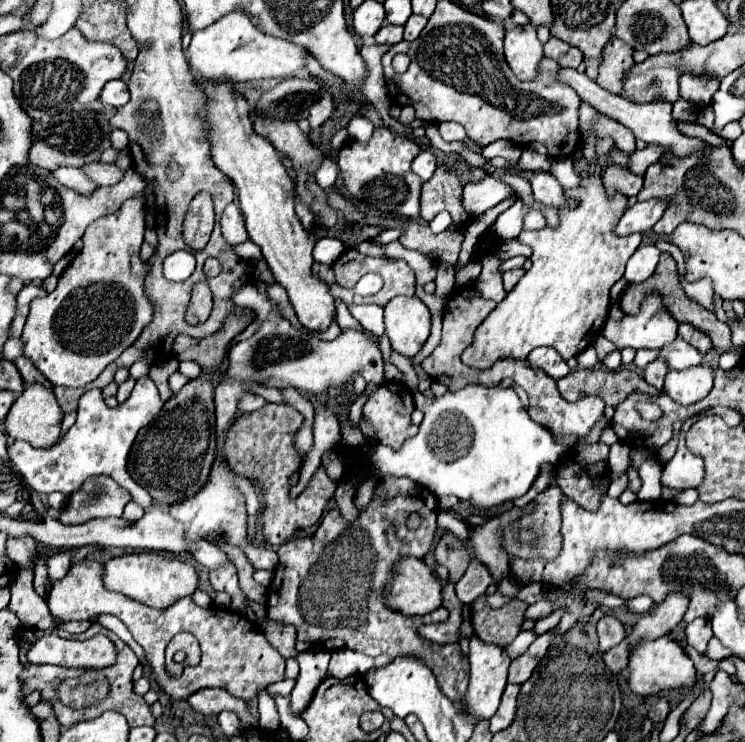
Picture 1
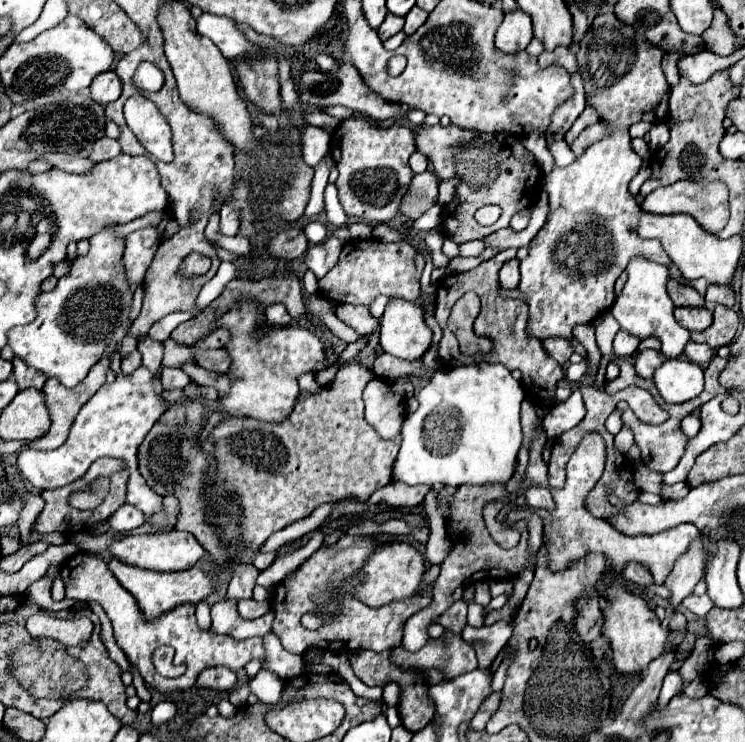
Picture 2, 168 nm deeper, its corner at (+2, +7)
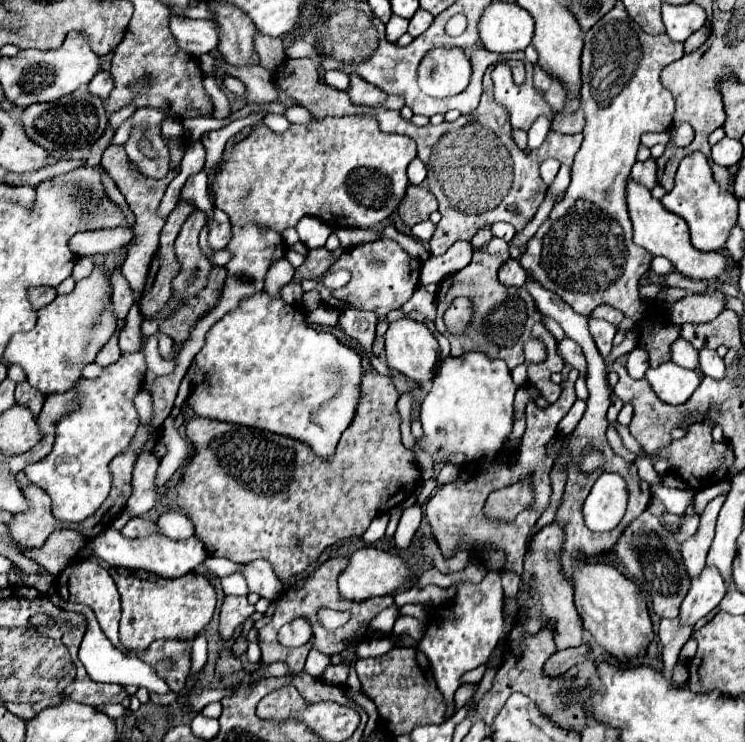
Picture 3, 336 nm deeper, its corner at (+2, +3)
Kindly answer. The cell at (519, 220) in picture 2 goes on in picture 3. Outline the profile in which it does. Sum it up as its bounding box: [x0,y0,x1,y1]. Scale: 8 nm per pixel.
[491,222,516,242]

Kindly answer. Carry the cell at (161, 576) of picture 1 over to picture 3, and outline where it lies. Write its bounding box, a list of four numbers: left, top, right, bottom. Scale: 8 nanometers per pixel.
[112,570,216,652]

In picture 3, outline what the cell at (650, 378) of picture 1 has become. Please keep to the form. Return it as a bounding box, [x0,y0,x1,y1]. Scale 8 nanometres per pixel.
[626,348,648,378]

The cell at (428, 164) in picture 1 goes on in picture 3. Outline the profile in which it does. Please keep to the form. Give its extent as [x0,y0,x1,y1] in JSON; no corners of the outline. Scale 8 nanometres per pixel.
[408,158,426,186]

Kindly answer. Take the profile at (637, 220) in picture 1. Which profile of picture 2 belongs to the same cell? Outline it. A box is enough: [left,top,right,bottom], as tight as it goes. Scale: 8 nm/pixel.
[640,180,728,234]

